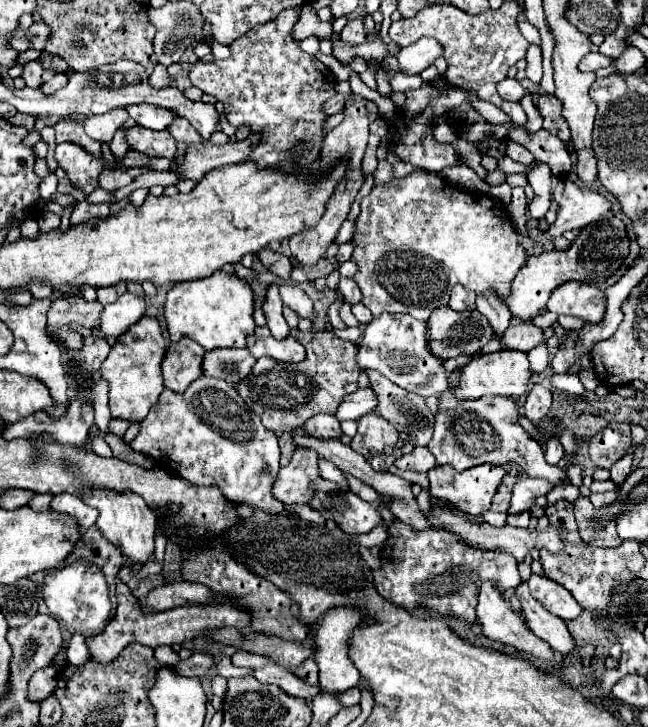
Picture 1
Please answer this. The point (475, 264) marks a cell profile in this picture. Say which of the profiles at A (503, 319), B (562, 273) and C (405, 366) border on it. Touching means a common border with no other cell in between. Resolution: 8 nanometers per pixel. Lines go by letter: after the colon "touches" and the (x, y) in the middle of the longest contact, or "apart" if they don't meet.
A: touches (495, 293)
B: touches (514, 277)
C: touches (402, 313)

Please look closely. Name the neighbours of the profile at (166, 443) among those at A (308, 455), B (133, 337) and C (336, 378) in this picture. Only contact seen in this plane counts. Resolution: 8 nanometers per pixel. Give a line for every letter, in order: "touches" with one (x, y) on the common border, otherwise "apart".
A: touches (272, 485)
B: touches (153, 405)
C: touches (254, 412)

